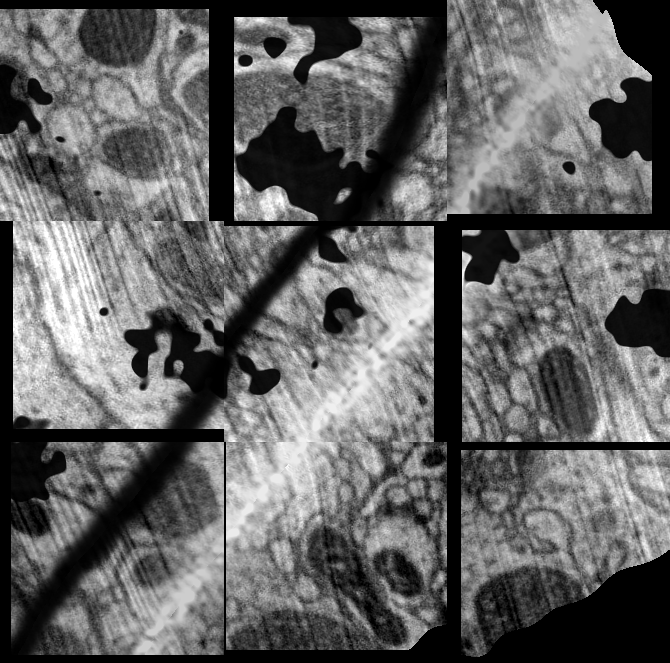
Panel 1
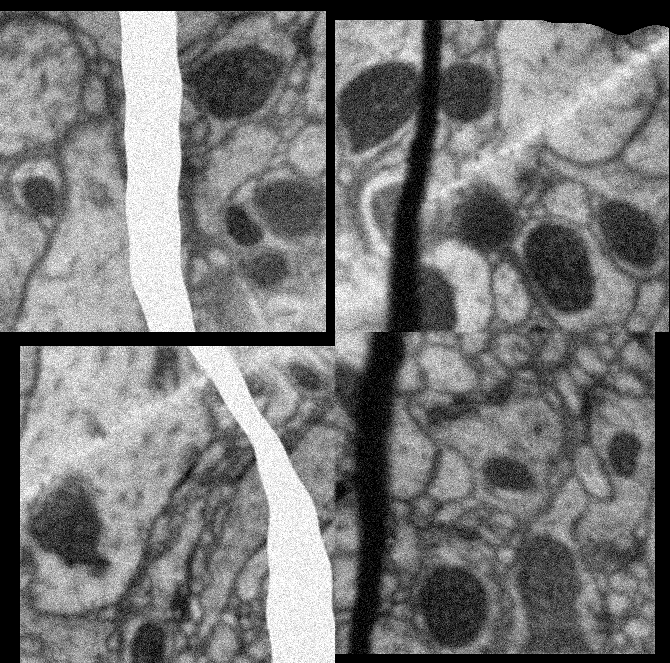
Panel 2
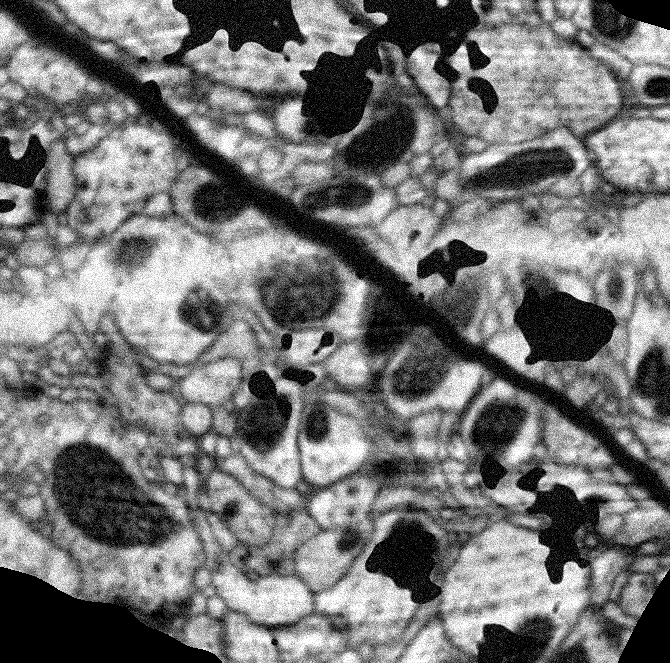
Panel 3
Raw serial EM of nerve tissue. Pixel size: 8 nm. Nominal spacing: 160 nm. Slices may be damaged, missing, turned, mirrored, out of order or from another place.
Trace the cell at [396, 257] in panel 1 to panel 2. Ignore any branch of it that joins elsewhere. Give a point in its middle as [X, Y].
[453, 482]

